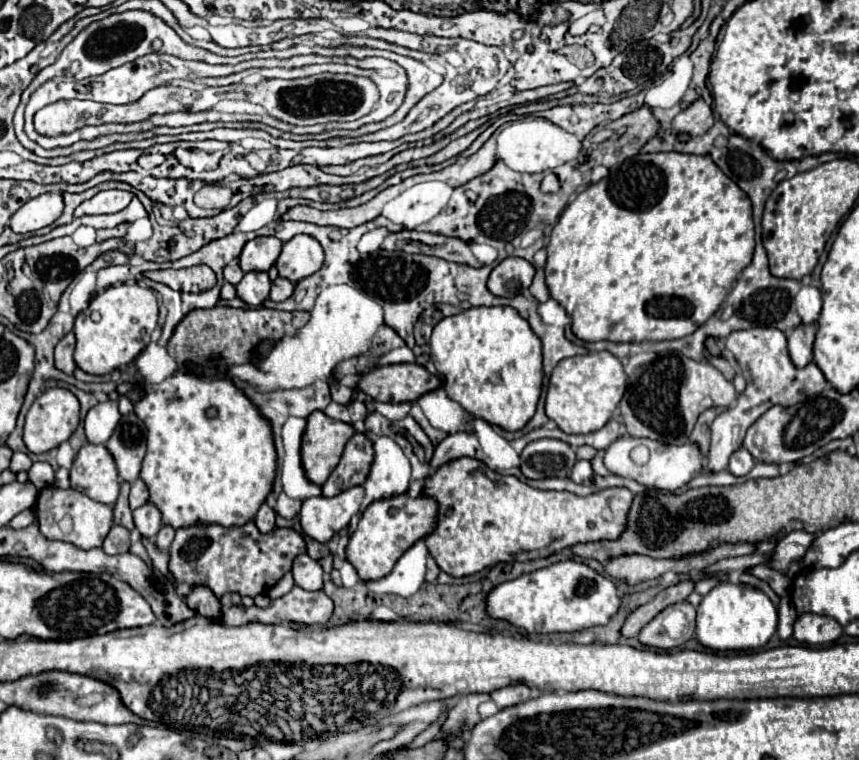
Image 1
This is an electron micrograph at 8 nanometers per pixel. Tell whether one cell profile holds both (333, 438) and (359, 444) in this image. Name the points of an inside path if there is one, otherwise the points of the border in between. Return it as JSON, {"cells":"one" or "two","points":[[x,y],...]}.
{"cells":"two","points":[[321,487],[340,462],[345,444],[356,433]]}

